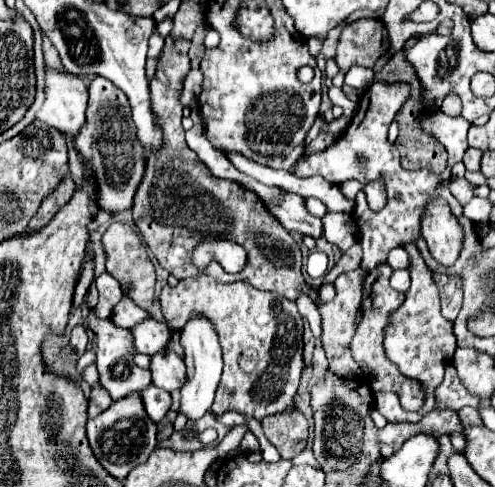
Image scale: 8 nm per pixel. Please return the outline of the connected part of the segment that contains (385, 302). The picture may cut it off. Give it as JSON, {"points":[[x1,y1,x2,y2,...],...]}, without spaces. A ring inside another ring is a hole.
{"points":[[377,264,373,272,369,272,365,276,363,282,363,302,361,302,361,322,359,328,351,340,351,354,353,358,367,366,371,376,373,376,373,392,395,392,401,398,401,406,405,410,421,410,421,406,425,404,425,390,421,390,421,382,405,378,397,366,393,366,385,352,383,352,383,328,387,324,389,312,395,310,397,306,401,306,403,302,403,294,393,290,389,286,389,276,391,276,391,268,387,264]]}

